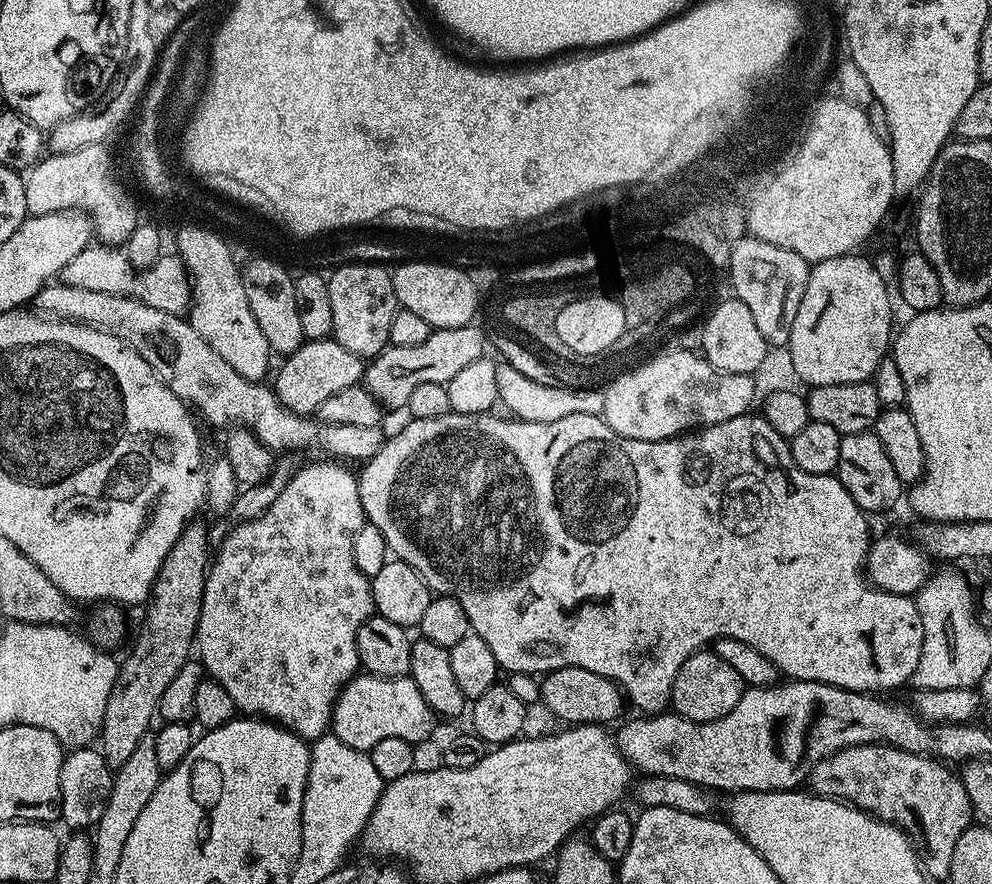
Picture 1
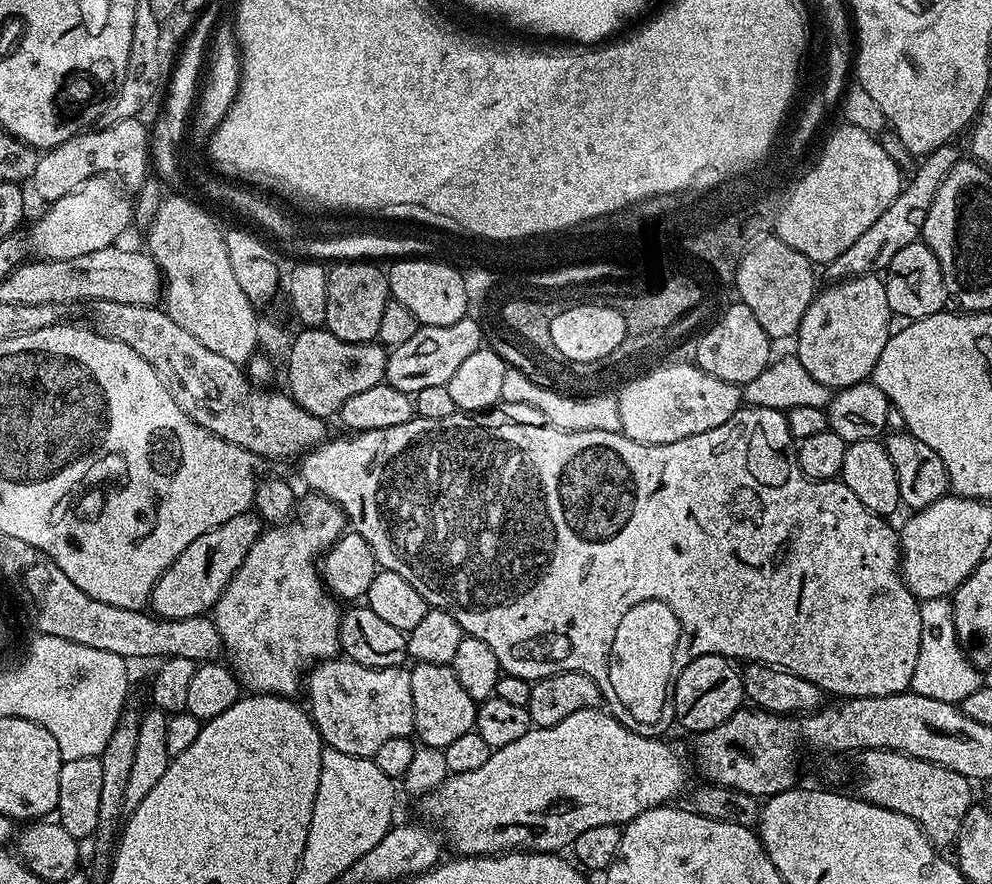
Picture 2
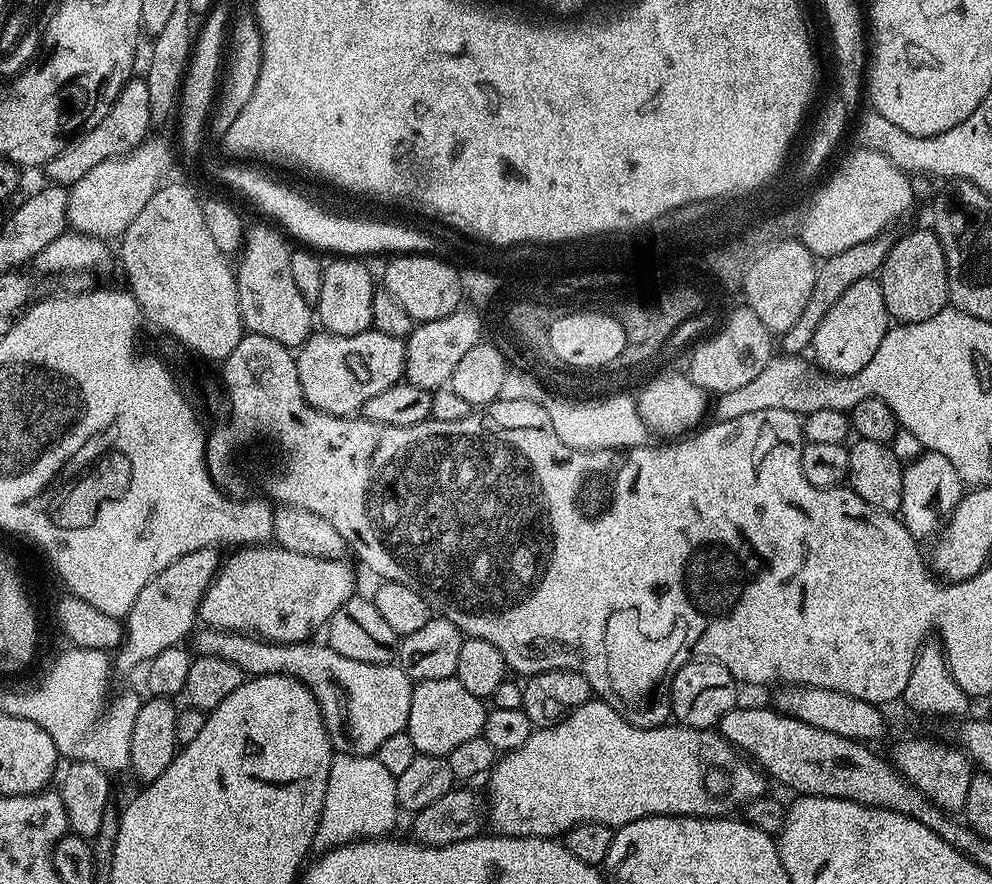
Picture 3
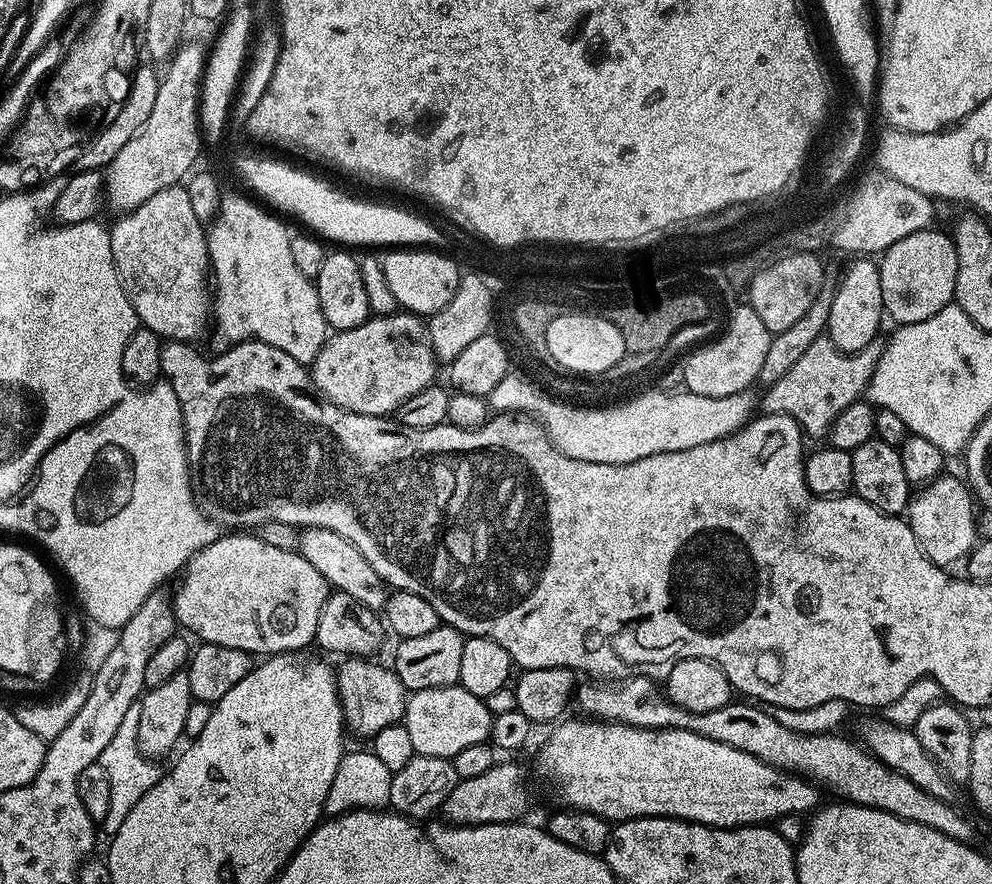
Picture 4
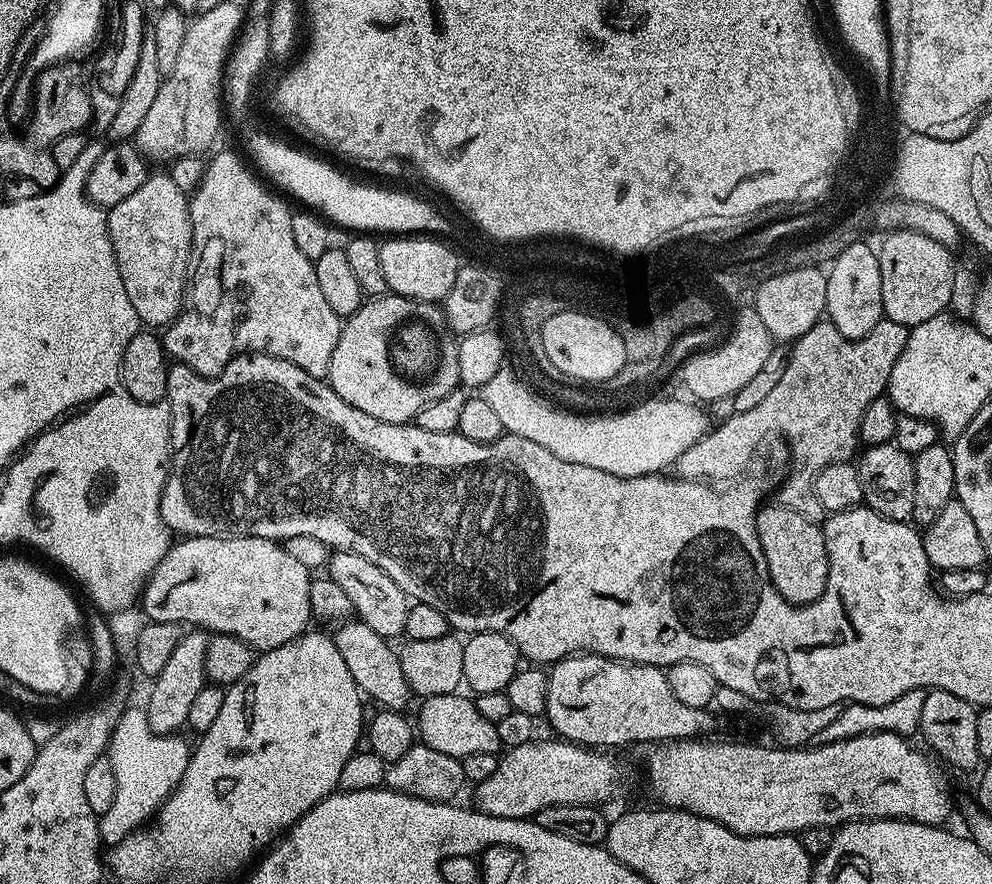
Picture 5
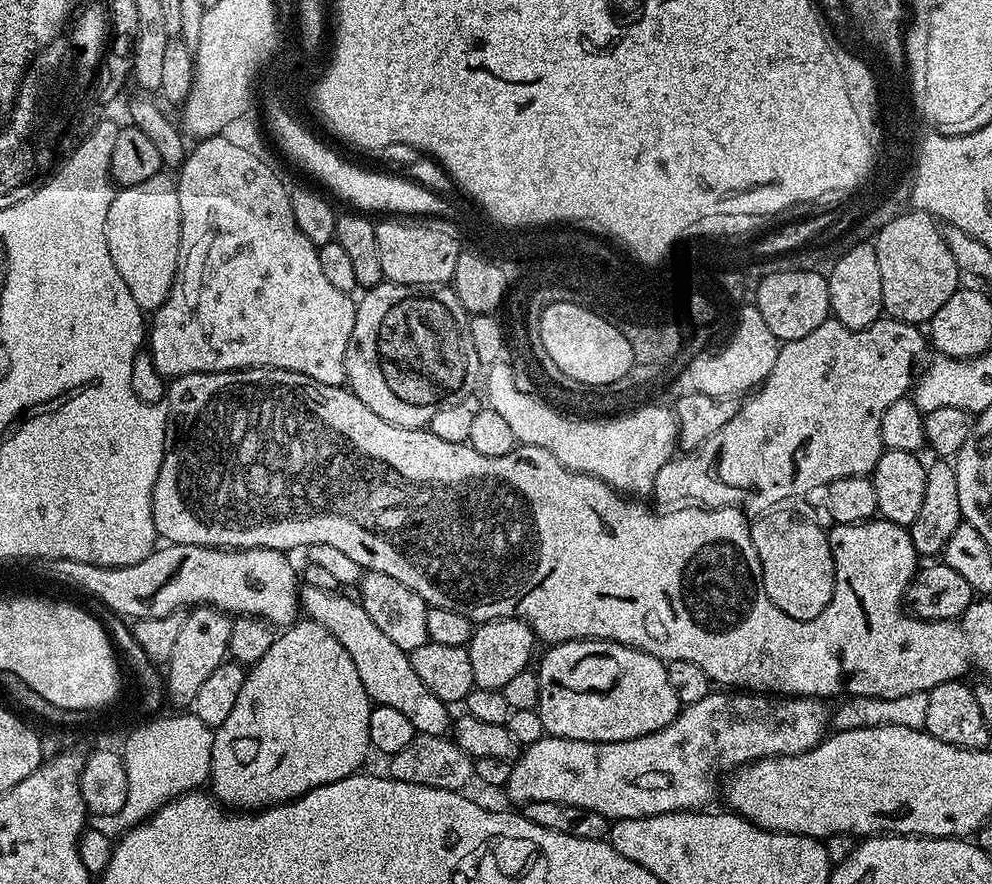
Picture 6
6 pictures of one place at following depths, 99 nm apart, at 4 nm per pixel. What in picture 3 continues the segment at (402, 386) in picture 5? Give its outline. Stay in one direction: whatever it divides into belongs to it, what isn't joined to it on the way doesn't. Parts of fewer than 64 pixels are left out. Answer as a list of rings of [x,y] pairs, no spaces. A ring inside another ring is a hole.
[[[369,330],[353,336],[335,336],[332,332],[313,331],[305,344],[301,344],[295,353],[298,366],[298,378],[302,386],[302,394],[311,408],[326,412],[329,416],[352,416],[359,413],[374,394],[382,394],[382,390],[390,390],[390,386],[401,383],[405,379],[404,363],[406,362],[405,341],[394,338],[390,334],[382,334]]]

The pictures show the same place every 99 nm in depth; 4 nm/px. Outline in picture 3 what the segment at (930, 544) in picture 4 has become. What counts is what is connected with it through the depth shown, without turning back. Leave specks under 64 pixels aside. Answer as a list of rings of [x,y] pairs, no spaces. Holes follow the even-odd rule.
[[[924,450],[920,456],[914,457],[903,465],[902,474],[902,506],[898,516],[903,520],[906,530],[918,542],[935,537],[942,525],[952,515],[958,502],[964,497],[966,485],[960,479],[958,470],[954,470],[950,458],[942,458],[942,454]]]

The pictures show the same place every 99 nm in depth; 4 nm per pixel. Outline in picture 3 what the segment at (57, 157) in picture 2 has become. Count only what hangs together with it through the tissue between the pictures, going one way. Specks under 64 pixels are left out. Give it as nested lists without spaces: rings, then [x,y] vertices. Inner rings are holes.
[[[129,78],[124,83],[124,89],[118,94],[114,106],[110,106],[110,114],[106,114],[106,118],[102,118],[102,122],[98,122],[98,126],[94,126],[94,130],[90,130],[74,142],[70,142],[70,146],[66,146],[66,150],[62,150],[62,154],[58,154],[58,158],[54,158],[48,163],[46,173],[48,172],[47,179],[51,183],[61,186],[74,185],[78,182],[78,178],[90,174],[90,170],[94,170],[94,166],[98,166],[98,162],[110,160],[114,156],[123,156],[125,152],[131,152],[148,139],[152,128],[149,91],[144,78],[136,79]]]

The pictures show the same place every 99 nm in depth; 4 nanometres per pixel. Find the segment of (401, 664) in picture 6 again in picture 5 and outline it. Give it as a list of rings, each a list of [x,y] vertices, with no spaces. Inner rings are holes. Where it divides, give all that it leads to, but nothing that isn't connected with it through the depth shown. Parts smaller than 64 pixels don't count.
[[[349,618],[339,625],[334,632],[334,639],[338,646],[338,654],[346,661],[354,682],[359,686],[361,693],[369,701],[377,700],[379,707],[384,710],[407,709],[410,689],[406,682],[406,674],[402,672],[397,649],[391,648],[385,637],[378,635],[370,626],[366,626],[358,618]]]

